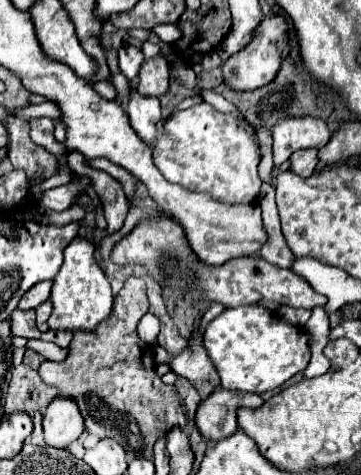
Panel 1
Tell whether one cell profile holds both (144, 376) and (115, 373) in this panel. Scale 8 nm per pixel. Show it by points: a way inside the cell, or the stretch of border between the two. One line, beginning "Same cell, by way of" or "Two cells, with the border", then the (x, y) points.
Same cell, by way of (143, 375)

